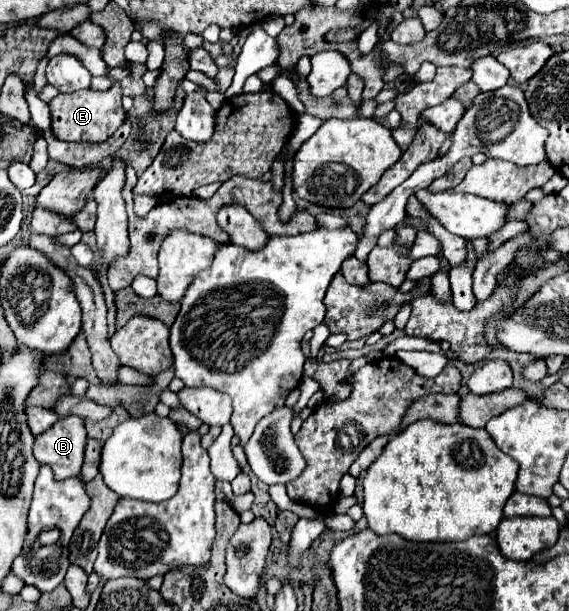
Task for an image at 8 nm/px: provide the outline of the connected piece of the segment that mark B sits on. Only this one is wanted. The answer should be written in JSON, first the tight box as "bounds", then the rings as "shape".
{"bounds":[34,416,86,480],"shape":[[[76,416],[60,418],[46,434],[34,438],[34,458],[54,472],[54,480],[78,476],[86,446],[84,420]]]}

